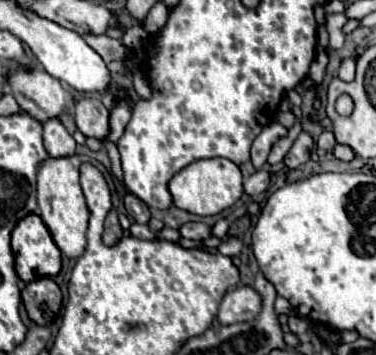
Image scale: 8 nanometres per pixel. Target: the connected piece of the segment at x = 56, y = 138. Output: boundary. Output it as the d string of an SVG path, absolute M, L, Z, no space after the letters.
M54 118L44 124L44 148L46 148L48 156L52 156L52 158L70 158L70 156L74 156L76 142L66 132L62 122Z

